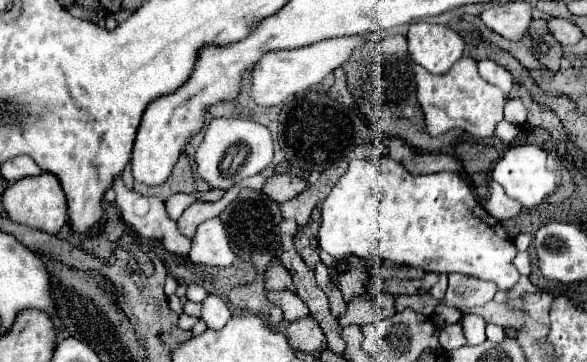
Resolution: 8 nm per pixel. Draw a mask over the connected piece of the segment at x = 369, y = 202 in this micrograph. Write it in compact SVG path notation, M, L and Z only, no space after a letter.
M389 156L375 160L353 160L349 170L333 186L331 194L321 204L321 228L319 246L333 258L355 254L359 258L391 260L395 264L421 266L425 272L449 274L459 272L477 276L481 280L493 280L499 290L513 288L519 280L519 272L513 266L517 248L507 236L499 220L489 216L473 198L467 182L455 172L437 172L427 176L409 174L403 164Z

